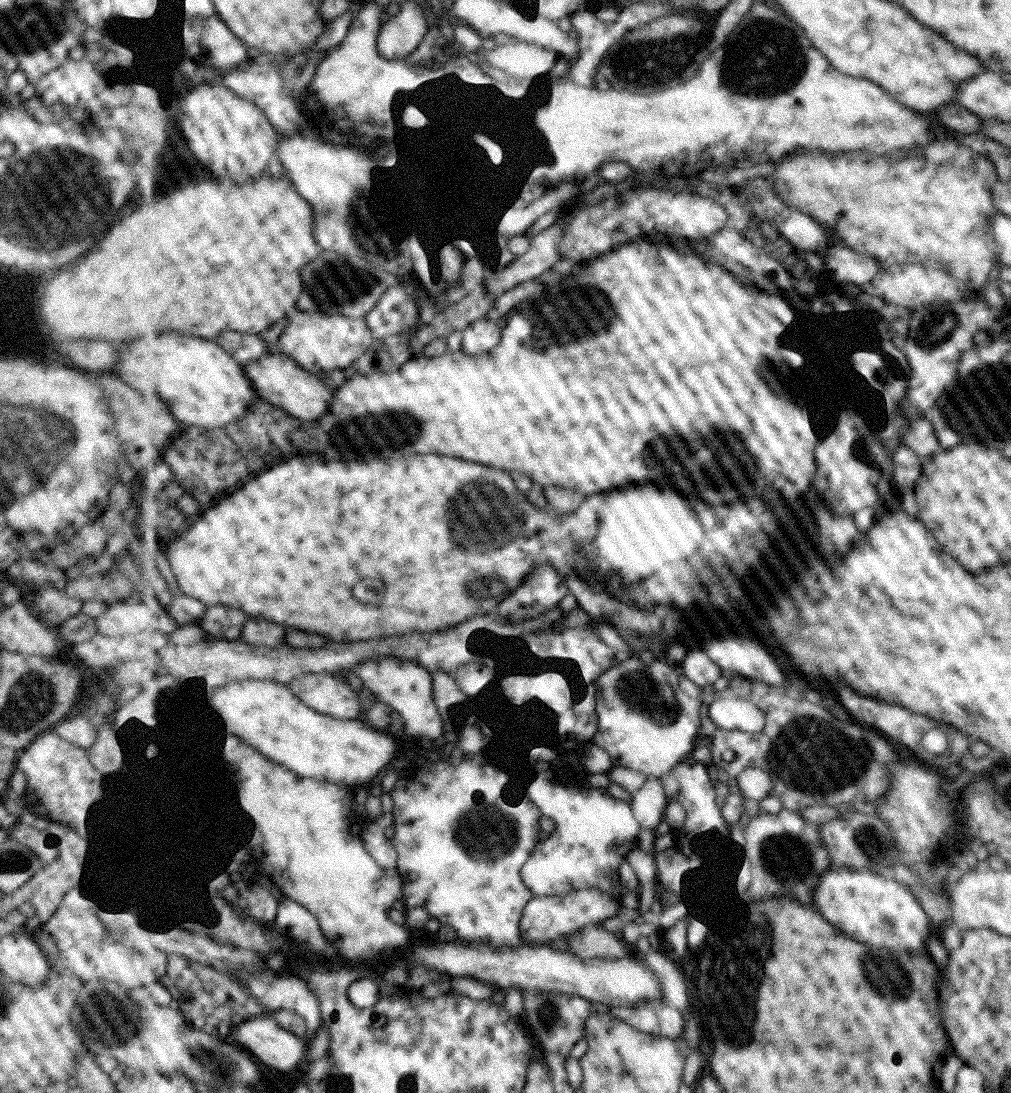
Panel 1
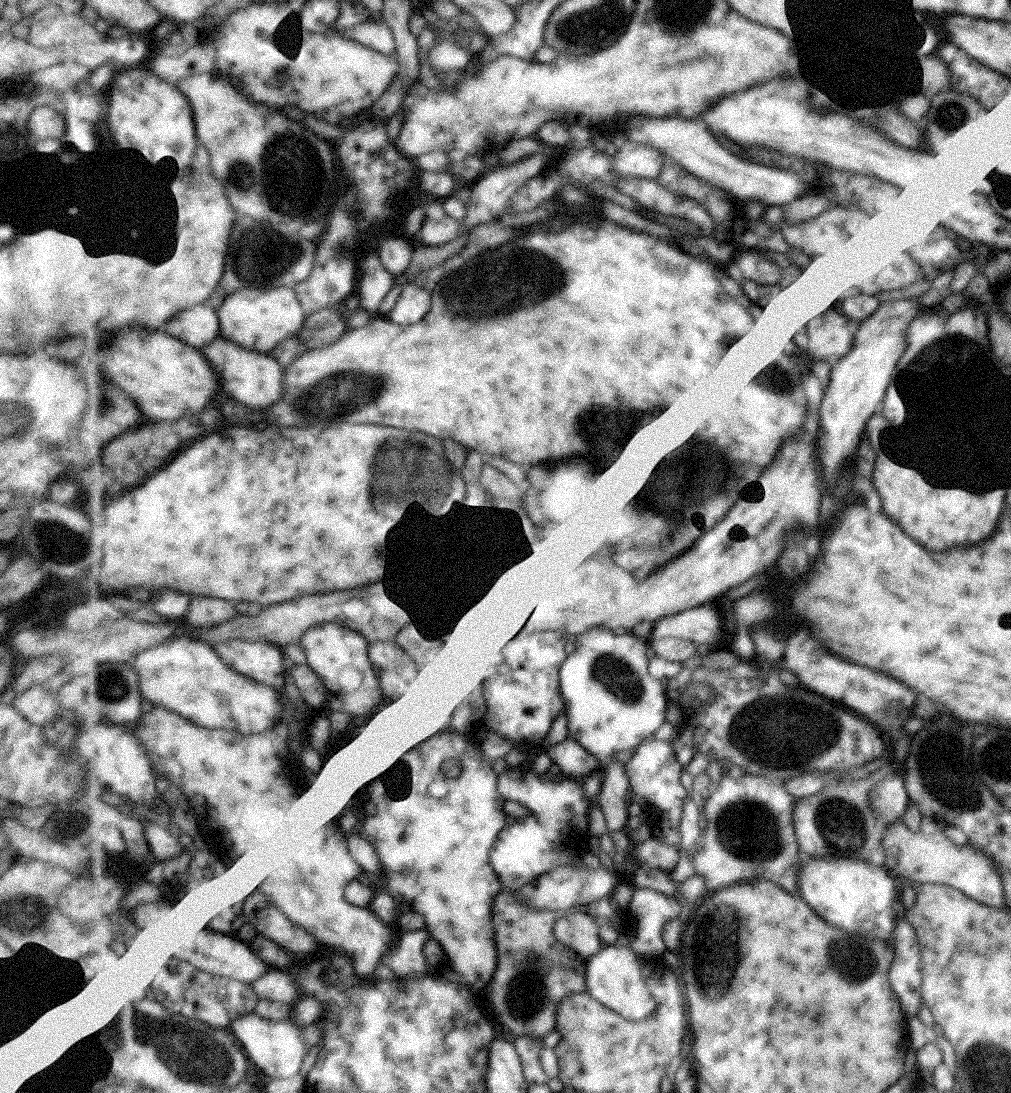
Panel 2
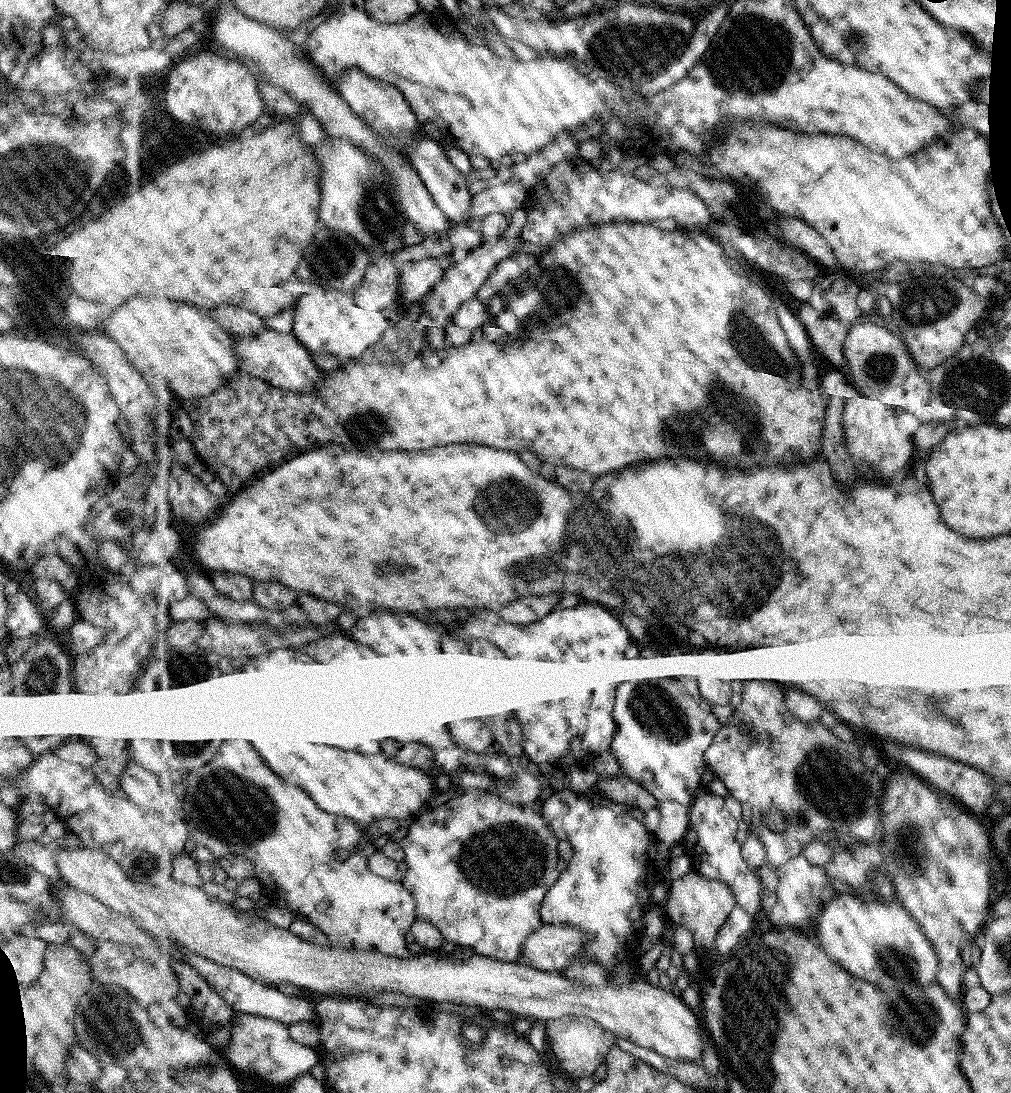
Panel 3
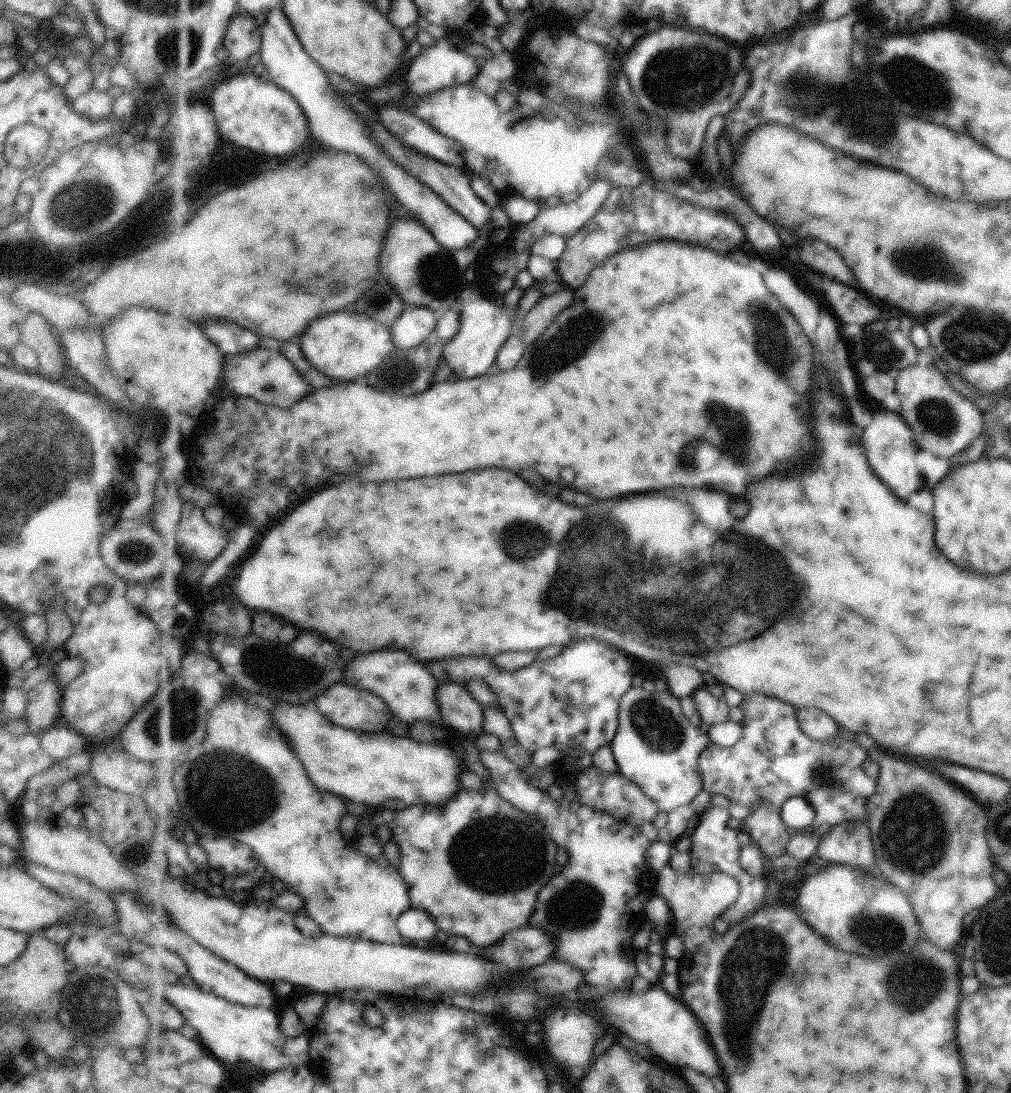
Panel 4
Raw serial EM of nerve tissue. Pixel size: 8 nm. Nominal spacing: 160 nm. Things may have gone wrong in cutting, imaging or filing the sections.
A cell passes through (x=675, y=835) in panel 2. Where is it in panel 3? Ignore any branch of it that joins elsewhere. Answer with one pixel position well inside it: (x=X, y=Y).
(x=717, y=855)

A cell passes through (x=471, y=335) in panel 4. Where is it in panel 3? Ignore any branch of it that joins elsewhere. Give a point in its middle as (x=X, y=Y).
(x=462, y=282)

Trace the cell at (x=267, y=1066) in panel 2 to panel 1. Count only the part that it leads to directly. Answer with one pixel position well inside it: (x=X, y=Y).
(x=263, y=1036)

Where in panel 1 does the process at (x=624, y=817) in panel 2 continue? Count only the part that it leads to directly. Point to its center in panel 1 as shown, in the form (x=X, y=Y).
(x=650, y=803)

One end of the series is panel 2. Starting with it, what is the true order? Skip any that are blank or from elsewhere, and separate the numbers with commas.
2, 1, 3, 4

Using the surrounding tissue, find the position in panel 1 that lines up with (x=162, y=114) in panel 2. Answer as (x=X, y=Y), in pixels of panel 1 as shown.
(x=240, y=148)

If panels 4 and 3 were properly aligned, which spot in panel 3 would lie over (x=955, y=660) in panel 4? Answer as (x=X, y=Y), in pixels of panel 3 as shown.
(x=951, y=609)

